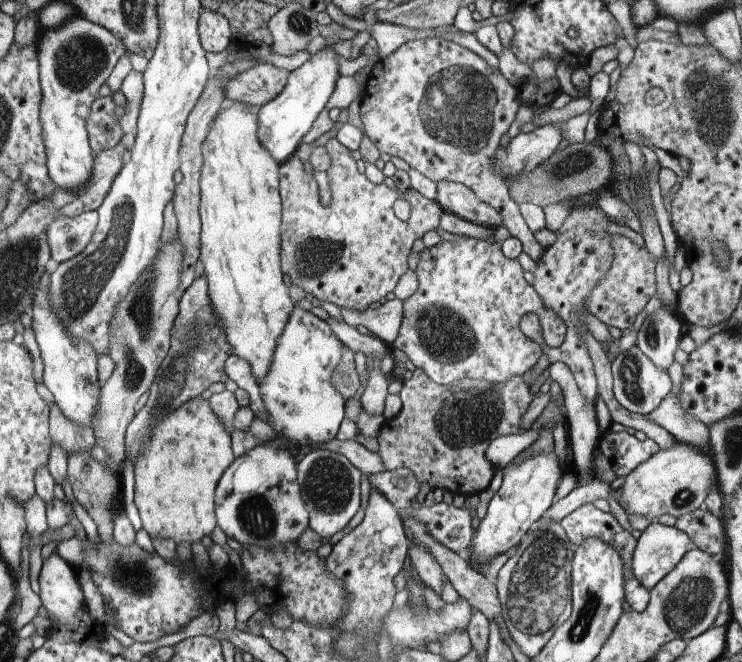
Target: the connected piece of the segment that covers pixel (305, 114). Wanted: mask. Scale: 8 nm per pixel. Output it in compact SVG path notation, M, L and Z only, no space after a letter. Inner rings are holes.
M329 49L311 54L307 62L290 72L285 90L275 100L257 109L259 140L281 165L297 152L303 136L327 108L340 79L338 58L339 55Z

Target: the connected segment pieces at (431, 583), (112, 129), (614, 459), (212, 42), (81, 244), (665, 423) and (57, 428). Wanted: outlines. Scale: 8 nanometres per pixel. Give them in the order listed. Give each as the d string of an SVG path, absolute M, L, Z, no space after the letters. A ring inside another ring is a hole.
M411 545L409 565L417 570L422 582L433 592L442 596L445 580L448 579L439 561L424 548Z
M112 95L99 97L94 102L87 124L90 143L96 154L117 147L124 138L121 117L117 114L117 104Z
M610 429L603 432L598 446L602 454L610 461L610 466L617 477L629 476L641 464L645 464L649 458L653 458L661 450L661 446L653 439L647 438L645 441L641 441L639 438L635 438L634 435L629 434L629 432L613 432Z
M202 8L202 18L199 20L199 34L203 48L207 52L225 52L229 44L237 43L228 18L213 10Z
M98 210L79 216L59 216L52 219L47 228L52 258L62 263L83 254L99 226Z
M675 360L671 362L669 374L671 374L671 384L673 384L671 394L663 400L663 404L659 408L647 415L647 418L670 432L675 442L681 442L681 444L687 444L691 448L709 452L708 428L703 426L701 422L695 422L693 418L689 418L687 412L677 406L681 367Z
M56 401L51 404L50 410L51 438L59 442L69 455L75 452L85 452L97 445L95 430L91 426L79 426L73 420L69 420Z

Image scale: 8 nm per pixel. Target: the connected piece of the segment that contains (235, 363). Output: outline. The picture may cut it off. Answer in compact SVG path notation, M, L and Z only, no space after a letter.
M234 354L227 360L226 371L230 378L250 395L251 401L249 405L253 408L255 416L259 416L267 422L269 420L269 412L265 410L265 402L263 402L263 396L261 396L260 384L255 380L255 376L253 376L251 364L247 360L239 358L237 354Z

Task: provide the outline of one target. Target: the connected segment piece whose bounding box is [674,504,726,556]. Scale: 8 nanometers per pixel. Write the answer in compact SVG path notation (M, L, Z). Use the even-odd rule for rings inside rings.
M704 504L691 514L678 516L674 527L690 536L694 548L711 556L723 556L726 540L722 520L713 516Z

